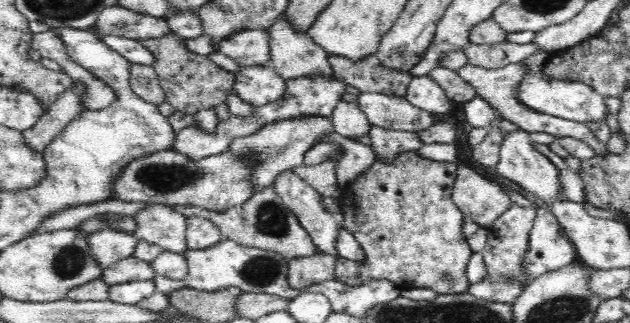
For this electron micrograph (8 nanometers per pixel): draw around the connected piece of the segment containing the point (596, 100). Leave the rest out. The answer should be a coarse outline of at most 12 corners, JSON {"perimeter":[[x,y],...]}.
{"perimeter":[[550,53],[523,62],[519,98],[539,113],[603,123],[605,96],[591,86],[545,77]]}

